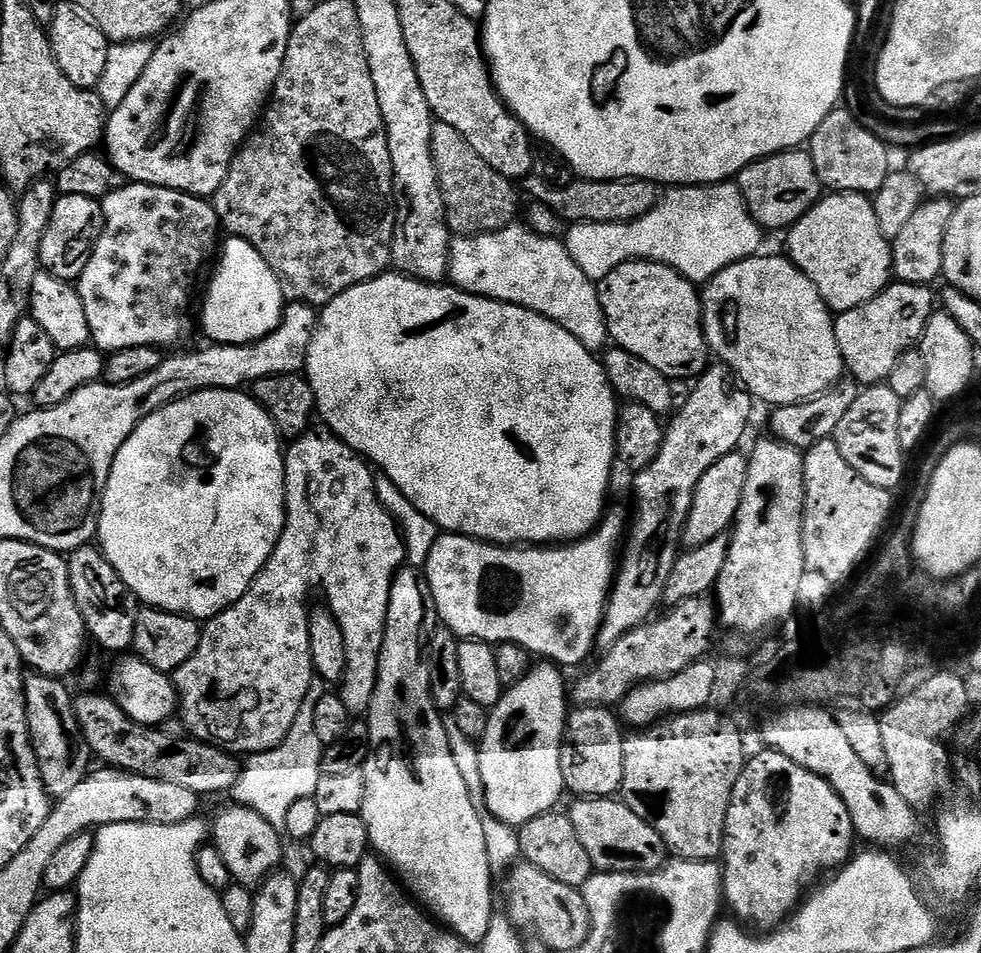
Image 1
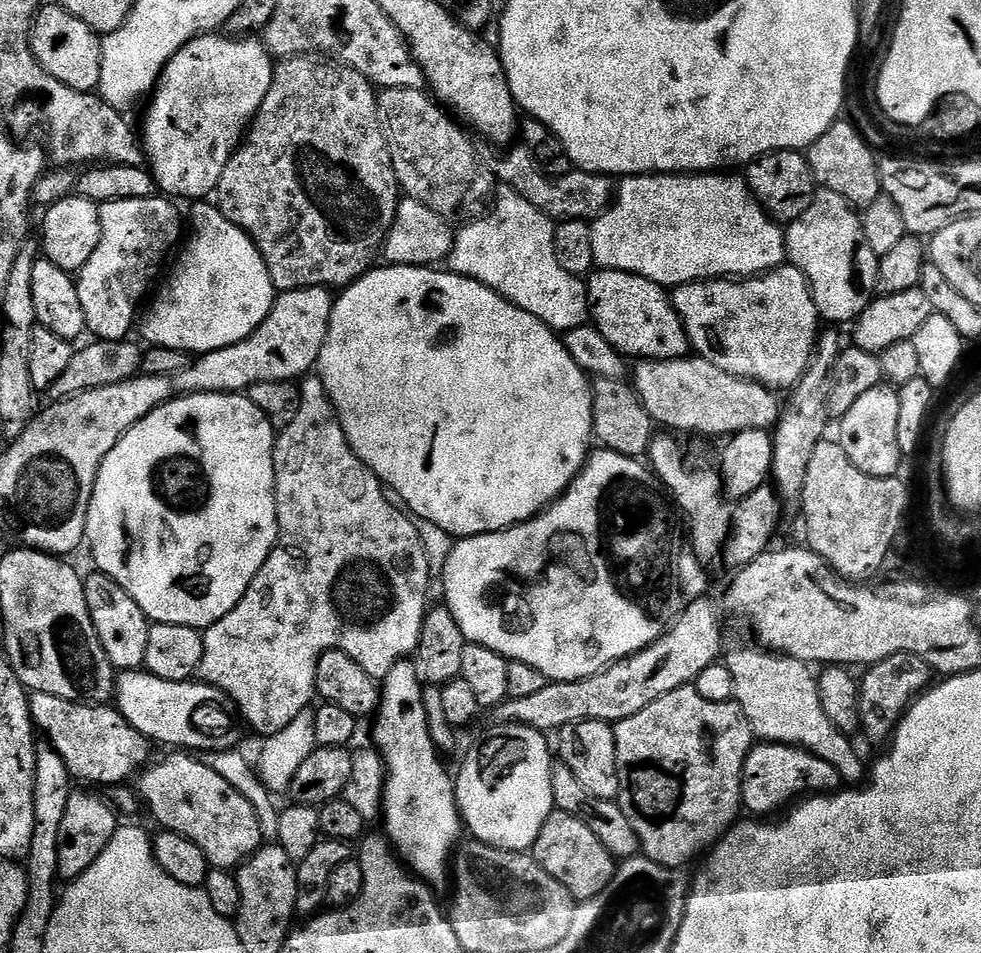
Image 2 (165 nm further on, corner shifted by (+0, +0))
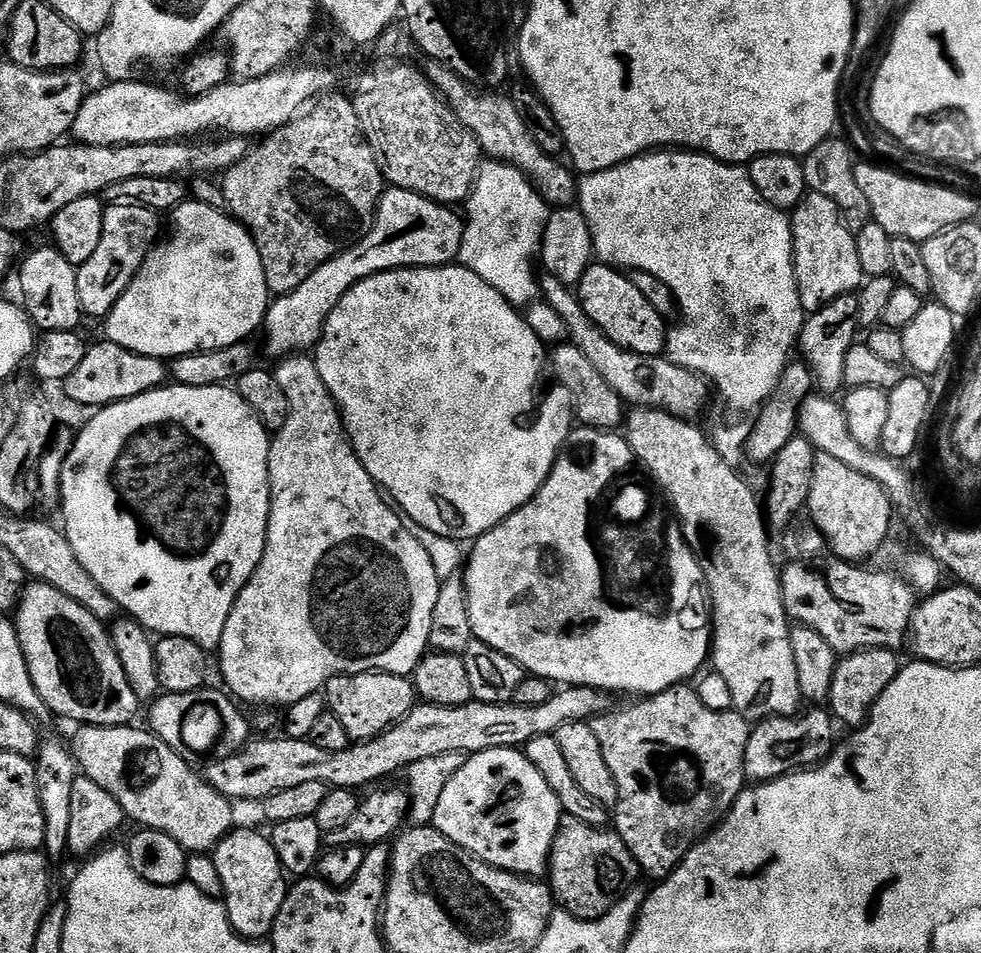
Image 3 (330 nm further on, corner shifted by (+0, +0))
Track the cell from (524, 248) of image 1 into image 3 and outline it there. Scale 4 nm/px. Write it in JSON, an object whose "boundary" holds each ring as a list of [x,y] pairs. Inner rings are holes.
{"boundary":[[[485,159],[480,165],[480,172],[476,175],[476,185],[472,187],[472,195],[466,201],[466,223],[464,237],[458,257],[459,267],[469,268],[486,286],[494,286],[502,298],[517,310],[527,309],[528,305],[537,303],[541,299],[540,282],[538,279],[538,253],[543,241],[550,205],[536,192],[536,187],[528,177],[523,176],[513,164],[503,164],[500,160]]]}

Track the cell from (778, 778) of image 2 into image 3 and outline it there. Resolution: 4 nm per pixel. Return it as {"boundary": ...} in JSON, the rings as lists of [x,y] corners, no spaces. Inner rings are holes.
{"boundary":[[[812,706],[795,716],[775,716],[759,721],[749,731],[744,759],[744,775],[752,782],[767,782],[786,776],[801,766],[816,766],[832,755],[838,737],[832,729],[831,711]],[[807,710],[809,712],[807,712]]]}

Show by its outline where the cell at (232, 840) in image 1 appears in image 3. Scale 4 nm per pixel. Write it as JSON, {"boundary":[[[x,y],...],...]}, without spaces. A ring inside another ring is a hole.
{"boundary":[[[97,724],[77,727],[76,737],[70,740],[70,751],[76,757],[79,771],[89,776],[102,790],[107,790],[122,806],[125,817],[132,820],[140,828],[162,830],[162,834],[170,834],[174,842],[178,842],[189,854],[208,854],[226,838],[237,823],[232,813],[233,801],[218,794],[214,786],[210,786],[203,775],[192,772],[193,765],[183,758],[166,742],[162,742],[147,727],[121,726],[119,728],[103,728]]]}

